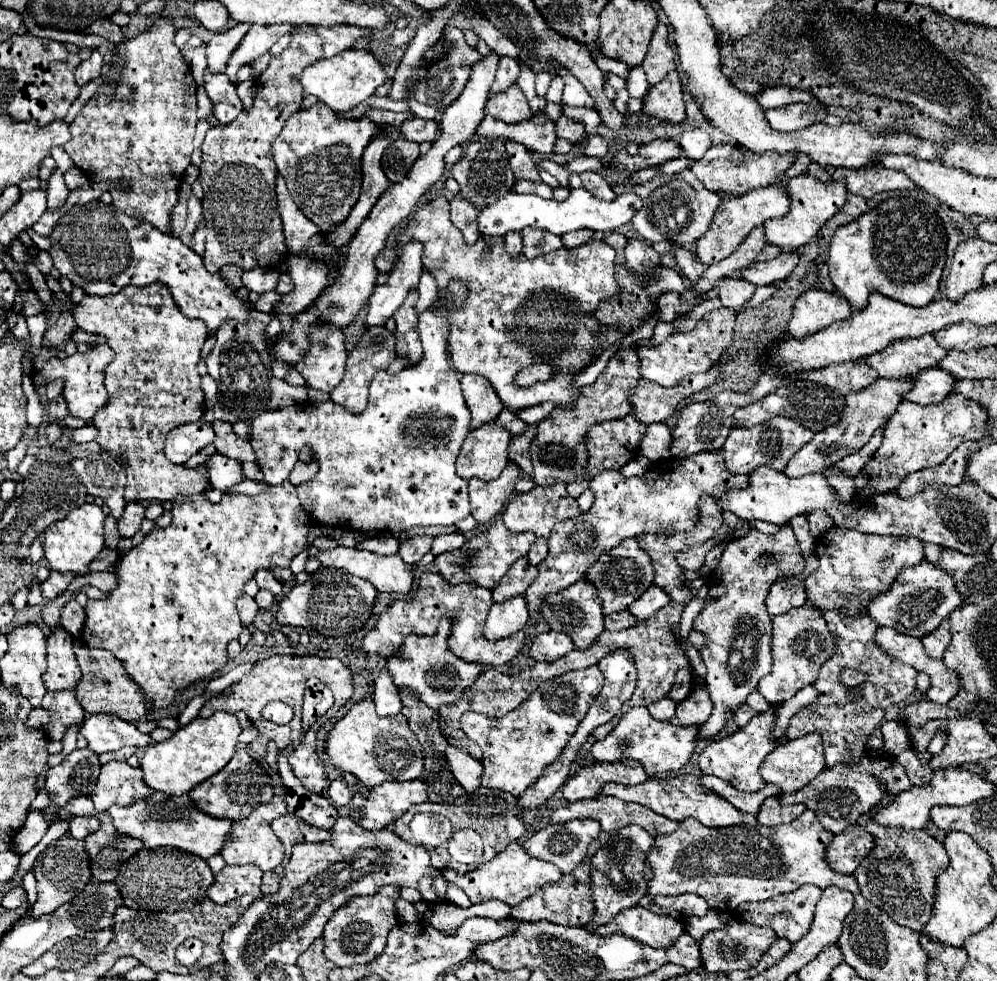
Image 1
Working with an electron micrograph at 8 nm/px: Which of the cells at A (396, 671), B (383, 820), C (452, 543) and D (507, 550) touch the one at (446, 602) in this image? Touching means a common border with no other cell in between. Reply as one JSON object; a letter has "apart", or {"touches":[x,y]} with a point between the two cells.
{"A":{"touches":[433,636]},"B":"apart","C":"apart","D":{"touches":[459,582]}}

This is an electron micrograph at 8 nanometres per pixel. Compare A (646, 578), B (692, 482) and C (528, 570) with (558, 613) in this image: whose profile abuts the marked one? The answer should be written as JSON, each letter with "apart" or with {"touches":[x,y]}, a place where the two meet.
{"A":{"touches":[597,594]},"B":{"touches":[559,591]},"C":"apart"}

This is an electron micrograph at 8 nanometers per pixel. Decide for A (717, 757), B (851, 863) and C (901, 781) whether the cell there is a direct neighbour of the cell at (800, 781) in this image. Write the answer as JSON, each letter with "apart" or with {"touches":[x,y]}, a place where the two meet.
{"A":{"touches":[762,763]},"B":"apart","C":{"touches":[805,784]}}

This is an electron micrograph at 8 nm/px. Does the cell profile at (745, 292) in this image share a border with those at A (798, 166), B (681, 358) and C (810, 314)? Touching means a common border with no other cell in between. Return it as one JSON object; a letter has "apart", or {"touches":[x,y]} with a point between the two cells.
{"A":"apart","B":{"touches":[729,308]},"C":"apart"}

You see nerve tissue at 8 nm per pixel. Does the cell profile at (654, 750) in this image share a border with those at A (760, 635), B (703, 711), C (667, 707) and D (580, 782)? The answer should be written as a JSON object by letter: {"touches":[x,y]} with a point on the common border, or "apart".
{"A":{"touches":[698,734]},"B":{"touches":[687,726]},"C":{"touches":[655,718]},"D":{"touches":[623,759]}}

